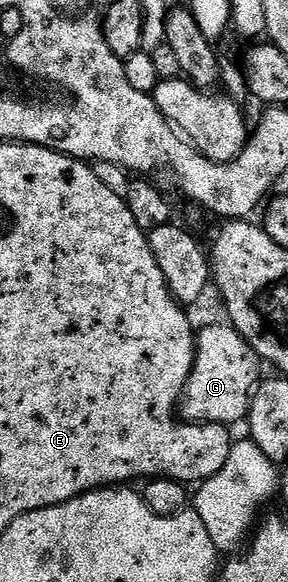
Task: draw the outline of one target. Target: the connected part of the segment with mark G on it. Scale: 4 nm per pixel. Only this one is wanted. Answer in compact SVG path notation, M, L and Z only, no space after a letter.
M229 323L223 325L206 325L196 333L194 351L194 369L190 372L188 383L182 392L180 417L186 423L205 423L208 425L225 425L234 427L237 421L245 422L250 412L250 399L259 384L258 365L260 358L255 355L245 339Z

